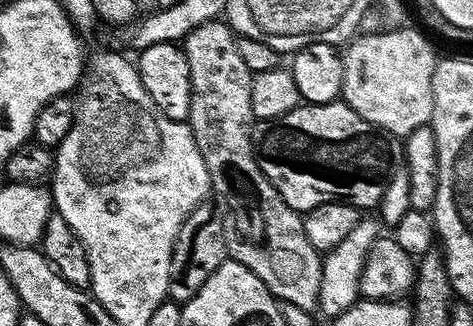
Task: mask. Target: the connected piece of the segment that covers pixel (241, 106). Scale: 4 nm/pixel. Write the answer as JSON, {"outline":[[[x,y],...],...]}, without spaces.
{"outline":[[[222,19],[206,20],[199,24],[182,41],[181,47],[187,54],[189,78],[191,79],[191,133],[205,158],[211,175],[210,191],[215,192],[219,203],[219,220],[223,223],[221,243],[227,248],[230,259],[243,264],[280,302],[292,304],[301,309],[311,310],[319,303],[319,287],[323,273],[320,252],[312,246],[303,229],[303,216],[294,212],[279,196],[279,191],[265,178],[255,160],[251,146],[253,117],[251,114],[251,77],[249,66],[245,66],[239,53],[239,40],[231,31],[231,25]]]}

